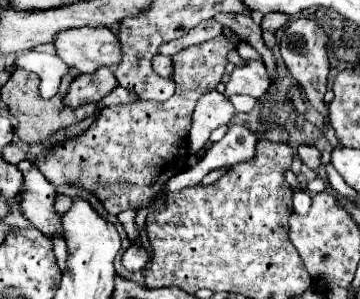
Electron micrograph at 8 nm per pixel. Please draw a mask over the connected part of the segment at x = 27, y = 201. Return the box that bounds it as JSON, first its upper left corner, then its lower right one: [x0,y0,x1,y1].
[16,161,64,237]

